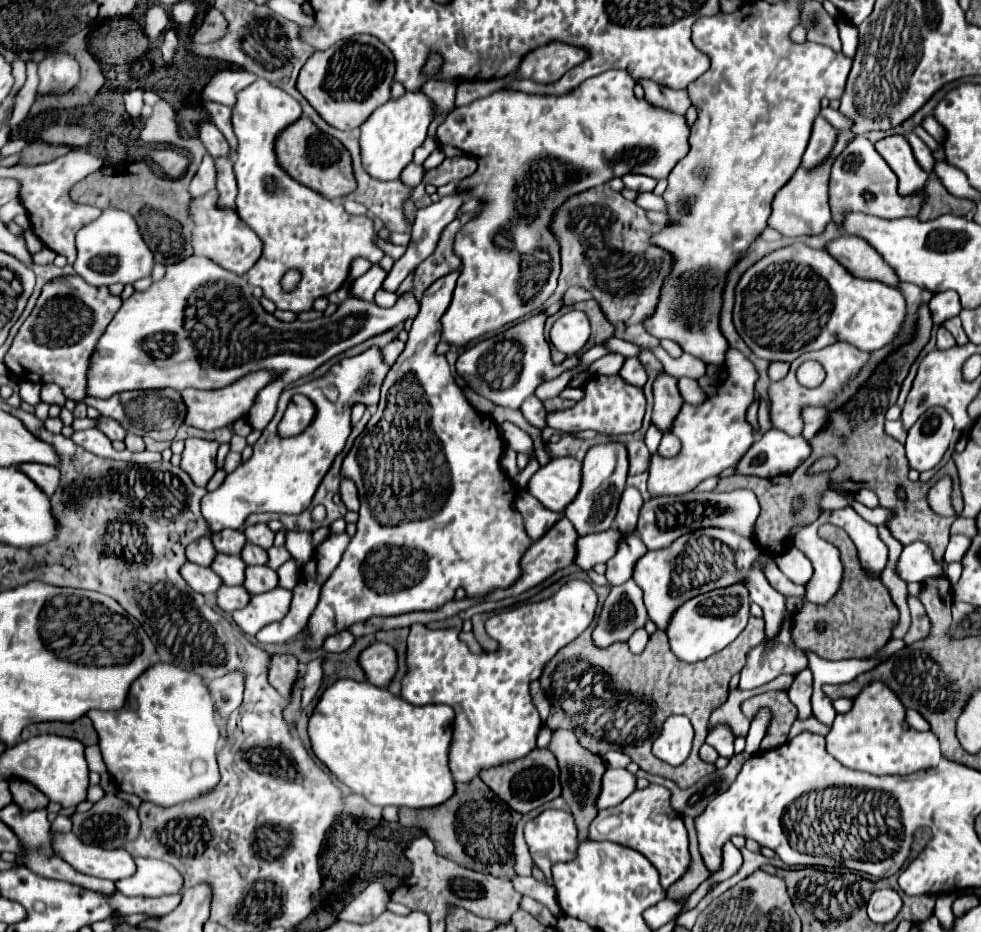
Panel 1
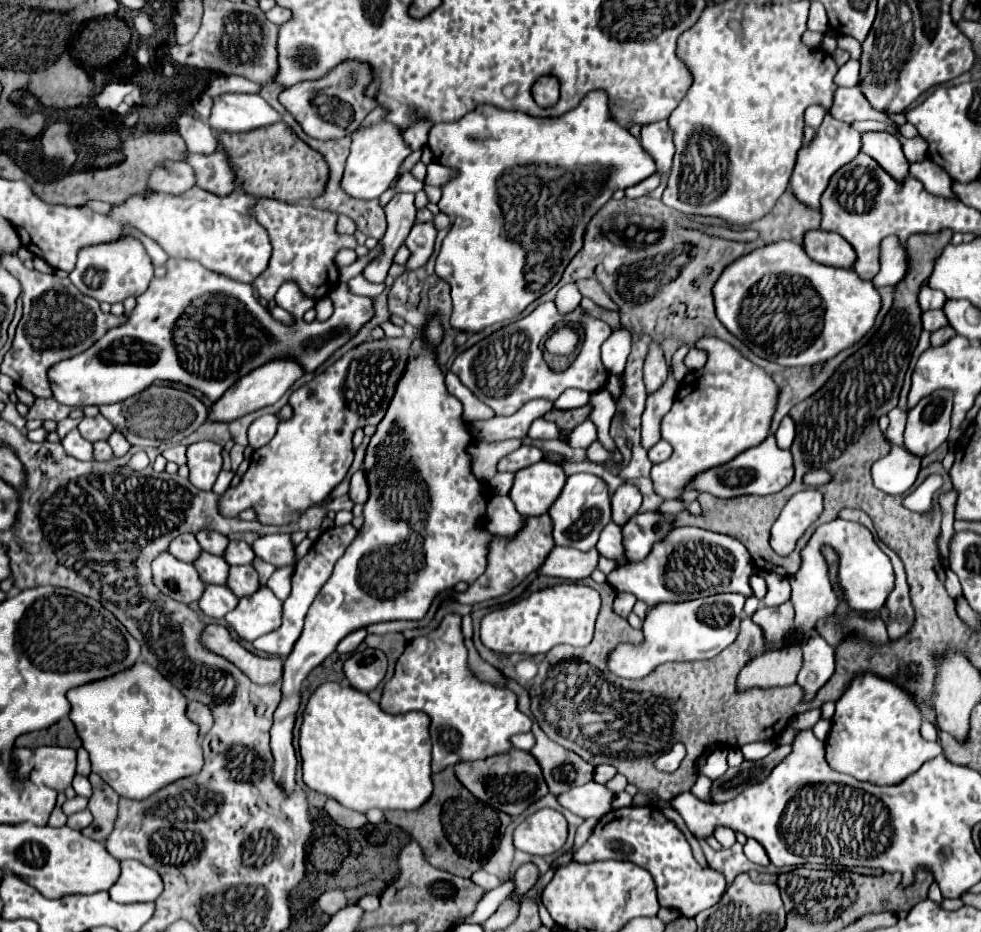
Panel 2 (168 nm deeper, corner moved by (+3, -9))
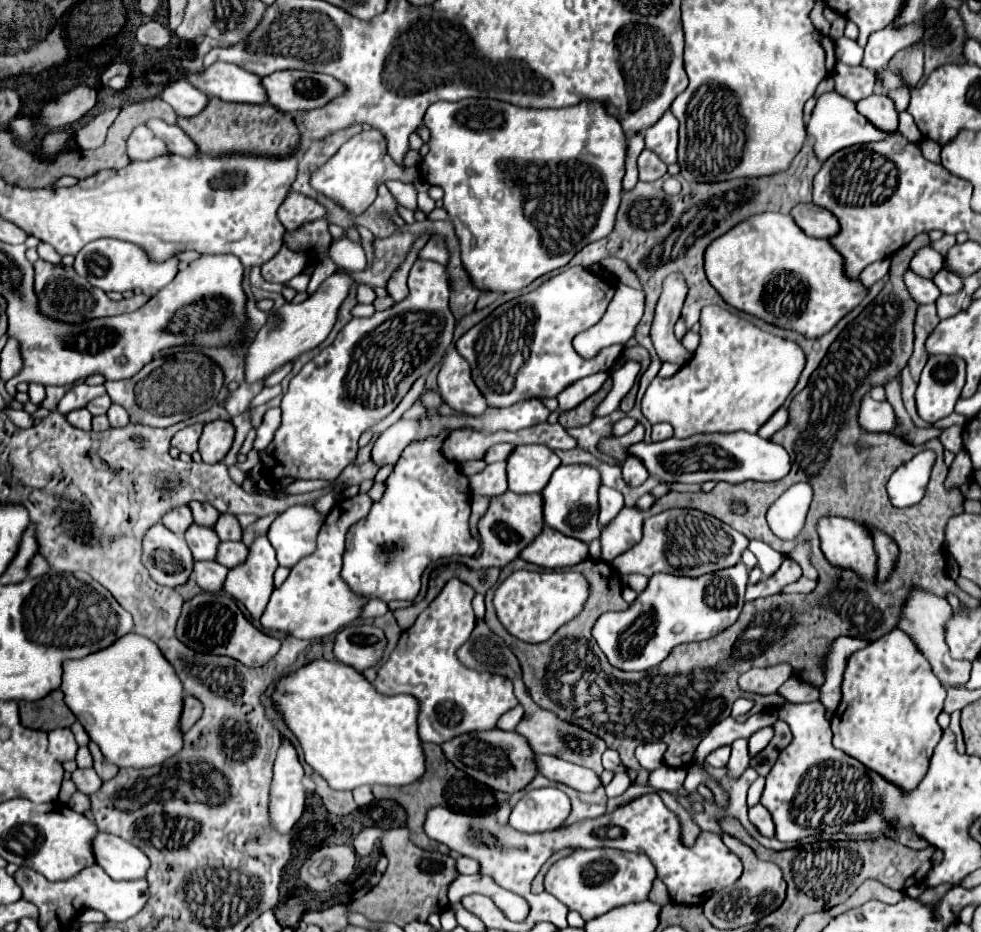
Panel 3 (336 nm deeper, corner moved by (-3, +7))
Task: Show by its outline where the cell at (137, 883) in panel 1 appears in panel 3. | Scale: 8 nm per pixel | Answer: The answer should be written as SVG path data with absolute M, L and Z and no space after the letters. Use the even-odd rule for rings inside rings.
M99 832L95 838L95 858L113 880L141 880L151 866L151 860L141 848L105 832Z

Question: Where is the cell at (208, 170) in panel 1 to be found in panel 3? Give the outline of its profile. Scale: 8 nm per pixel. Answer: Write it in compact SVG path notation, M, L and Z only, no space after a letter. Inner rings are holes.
M139 126L127 140L127 154L131 160L153 160L157 156L167 156L171 152L167 144L161 138L157 138L147 126Z

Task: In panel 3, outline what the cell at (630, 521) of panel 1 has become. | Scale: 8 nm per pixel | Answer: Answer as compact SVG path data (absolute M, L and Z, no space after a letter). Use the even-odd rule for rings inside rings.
M627 456L627 460L623 462L623 480L635 488L641 486L647 480L647 476L649 476L647 468L635 456Z

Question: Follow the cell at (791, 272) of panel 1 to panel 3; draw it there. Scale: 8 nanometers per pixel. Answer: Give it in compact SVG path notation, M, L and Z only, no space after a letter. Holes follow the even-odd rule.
M775 212L751 216L751 220L745 220L739 224L739 228L733 228L733 232L727 232L727 236L715 240L715 244L707 248L705 274L711 286L723 296L729 306L755 318L763 318L767 324L795 330L811 340L833 330L837 322L845 318L853 308L857 308L869 292L867 286L845 274L843 256L833 248L833 244L829 244L829 240L809 238L805 232L801 232L795 220L791 220L791 216Z

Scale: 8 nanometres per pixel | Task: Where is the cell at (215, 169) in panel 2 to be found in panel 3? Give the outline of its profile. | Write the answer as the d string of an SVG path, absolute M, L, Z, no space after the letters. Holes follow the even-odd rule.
M149 120L147 126L155 132L155 136L163 136L163 140L167 140L167 146L173 154L183 158L193 158L199 154L197 144L179 126L169 126L163 120Z

